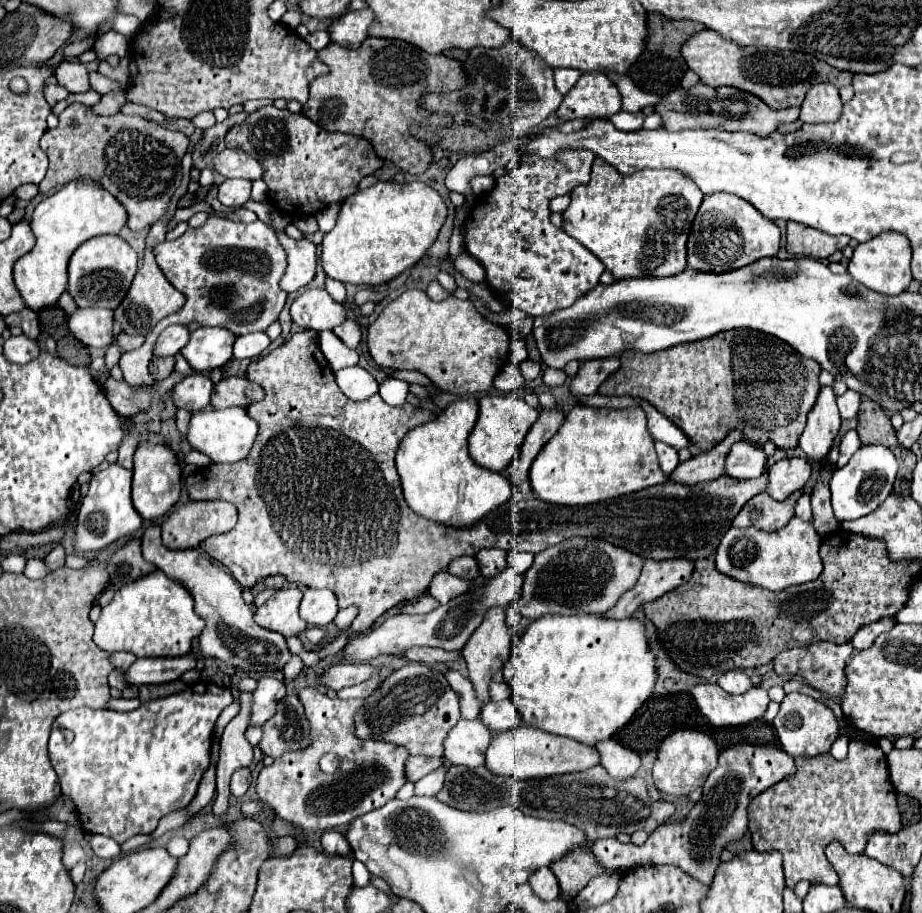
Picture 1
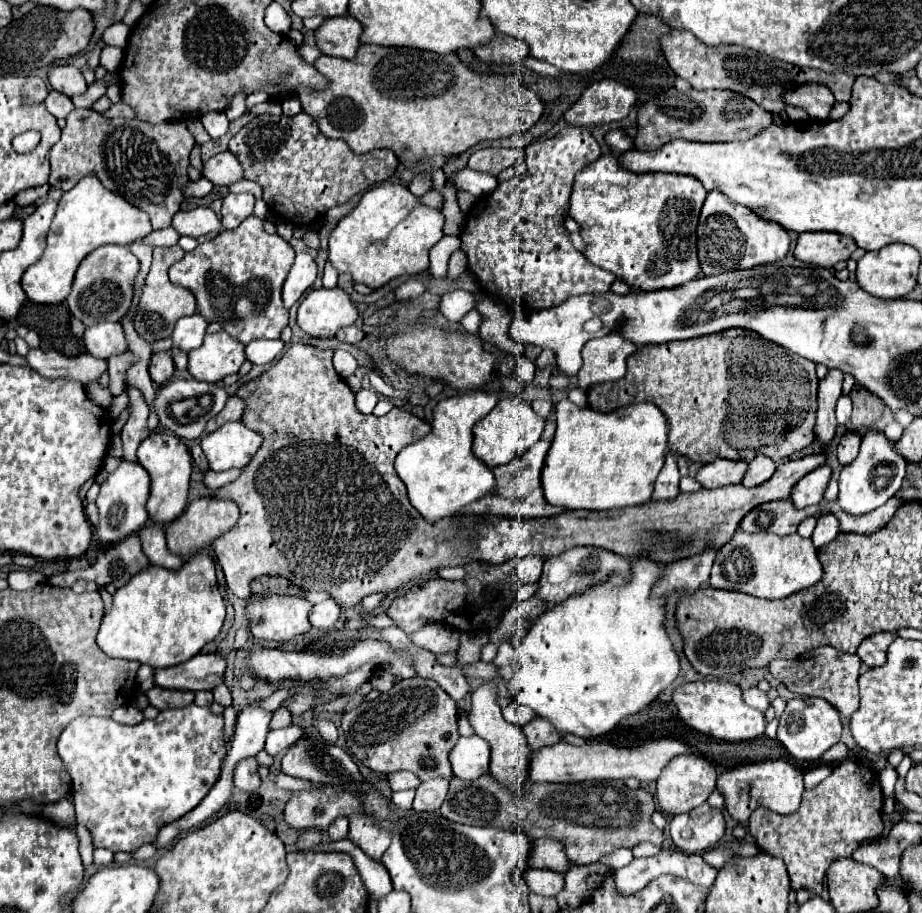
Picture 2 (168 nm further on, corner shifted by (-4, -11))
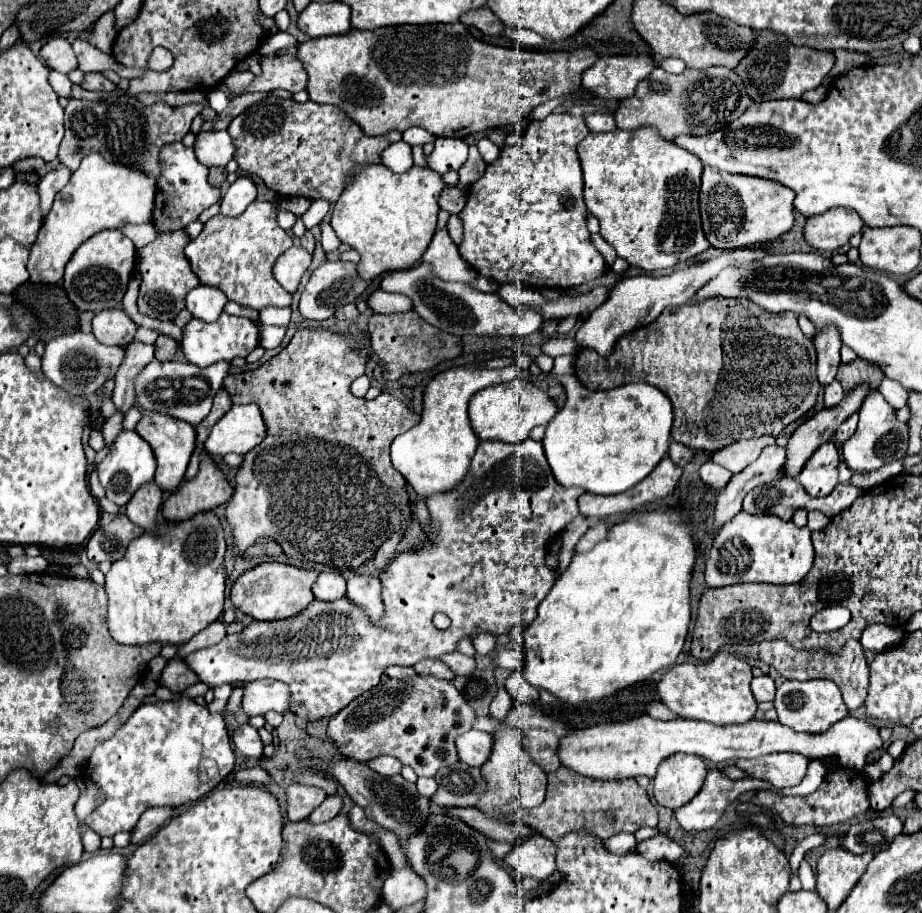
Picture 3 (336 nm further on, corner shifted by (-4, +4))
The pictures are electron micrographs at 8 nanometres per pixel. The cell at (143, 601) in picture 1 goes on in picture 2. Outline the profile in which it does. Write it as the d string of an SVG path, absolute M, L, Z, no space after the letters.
M197 552L179 570L151 564L119 588L111 610L103 616L97 644L109 658L169 668L199 654L219 634L223 620L225 602L217 588L215 562L207 552Z

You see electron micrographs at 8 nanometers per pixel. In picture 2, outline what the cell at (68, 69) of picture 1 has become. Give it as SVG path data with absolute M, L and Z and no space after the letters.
M67 64L67 66L51 66L47 72L47 80L51 88L63 92L65 96L77 96L87 90L87 82L79 68Z

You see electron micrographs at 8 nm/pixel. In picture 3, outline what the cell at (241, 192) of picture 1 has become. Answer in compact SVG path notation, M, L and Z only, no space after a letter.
M239 177L235 183L229 185L225 195L221 197L221 213L227 217L241 215L249 203L253 203L257 197L255 183L247 177Z

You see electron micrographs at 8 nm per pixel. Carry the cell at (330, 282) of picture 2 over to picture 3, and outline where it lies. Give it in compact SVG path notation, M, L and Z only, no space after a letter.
M331 225L321 227L321 231L323 231L323 239L321 239L323 251L325 251L325 253L333 253L333 251L337 251L337 249L339 249L339 245L341 245L341 241L337 239L335 231L331 229Z

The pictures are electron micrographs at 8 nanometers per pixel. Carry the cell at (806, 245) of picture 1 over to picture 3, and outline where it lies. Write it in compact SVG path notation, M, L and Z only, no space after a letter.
M833 207L805 223L805 241L819 251L835 251L863 229L861 217L845 207Z

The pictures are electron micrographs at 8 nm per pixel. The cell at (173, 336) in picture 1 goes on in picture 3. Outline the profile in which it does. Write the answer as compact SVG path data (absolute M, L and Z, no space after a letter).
M199 285L193 291L189 291L185 301L187 311L195 319L201 319L205 323L213 323L223 313L225 303L227 303L225 293L221 293L221 289L207 287L207 285Z

